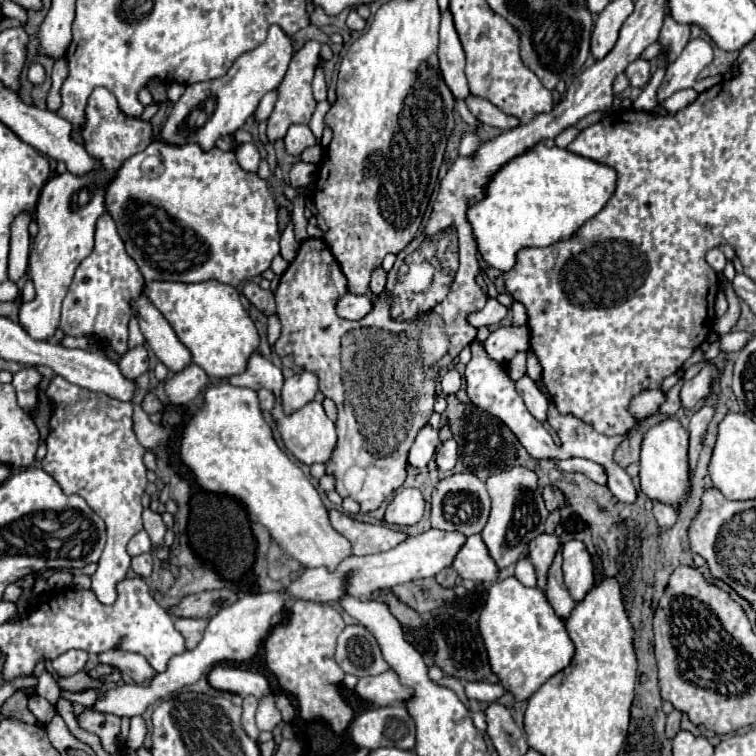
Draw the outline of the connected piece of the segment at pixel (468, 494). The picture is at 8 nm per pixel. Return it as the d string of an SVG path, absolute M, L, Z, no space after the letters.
M453 474L437 482L431 498L431 526L439 530L455 530L465 536L479 534L487 524L491 498L487 486L473 474Z

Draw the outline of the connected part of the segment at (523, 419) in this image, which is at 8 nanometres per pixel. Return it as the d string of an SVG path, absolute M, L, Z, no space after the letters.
M475 340L471 344L471 352L473 358L469 360L467 368L465 368L465 380L467 380L467 396L471 400L473 406L477 406L479 410L501 418L503 424L517 436L517 440L521 442L521 446L533 456L533 458L557 458L555 456L555 442L551 438L551 434L545 430L545 426L541 422L537 422L531 412L527 410L523 398L519 396L519 392L515 390L515 382L509 378L505 366L501 362L495 362L493 358L489 358L487 350L483 350L483 342Z

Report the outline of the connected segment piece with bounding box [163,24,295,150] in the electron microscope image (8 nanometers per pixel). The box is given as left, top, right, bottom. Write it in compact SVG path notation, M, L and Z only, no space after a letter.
M273 24L269 27L267 40L259 44L255 50L239 56L223 78L201 84L189 84L185 88L183 96L173 106L163 126L163 140L171 144L185 144L197 140L203 150L211 150L219 136L233 134L237 128L245 124L249 116L253 116L265 92L275 90L283 82L283 76L293 54L295 50L291 36L285 34L283 28Z

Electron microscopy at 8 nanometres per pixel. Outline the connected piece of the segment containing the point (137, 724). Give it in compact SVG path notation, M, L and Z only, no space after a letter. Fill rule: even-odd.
M135 716L131 718L131 730L129 730L129 736L127 736L127 746L131 750L137 750L143 740L147 736L147 722L145 720L135 720Z

